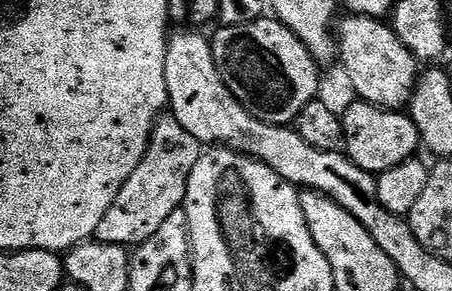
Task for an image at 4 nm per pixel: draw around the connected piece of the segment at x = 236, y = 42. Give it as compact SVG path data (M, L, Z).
M261 18L242 25L220 26L216 36L211 37L214 62L218 66L218 74L222 74L222 82L258 118L267 124L288 126L295 121L296 115L312 100L317 99L320 88L320 72L318 62L310 54L307 46L299 40L286 25L275 18Z

